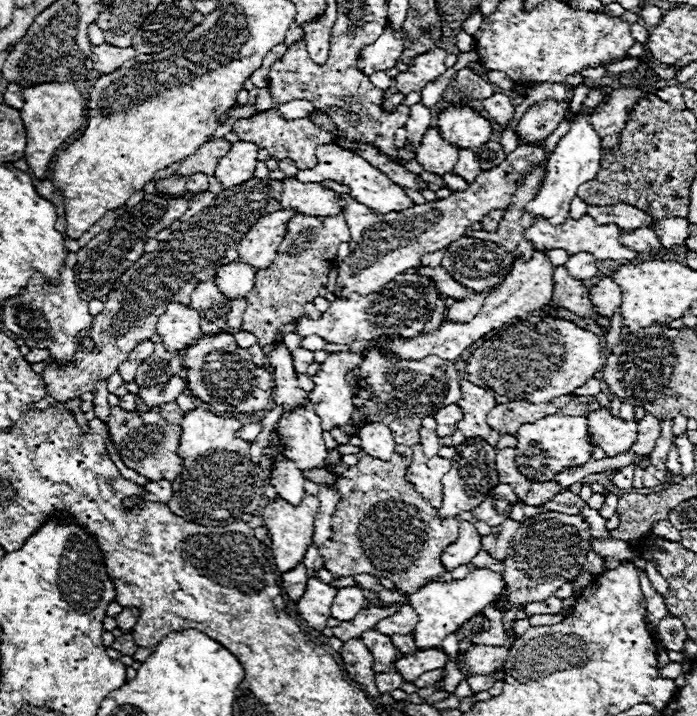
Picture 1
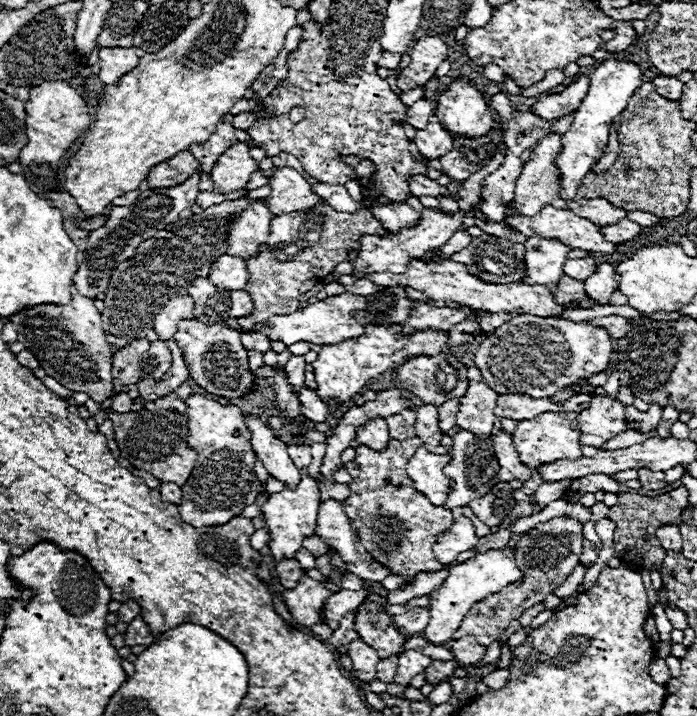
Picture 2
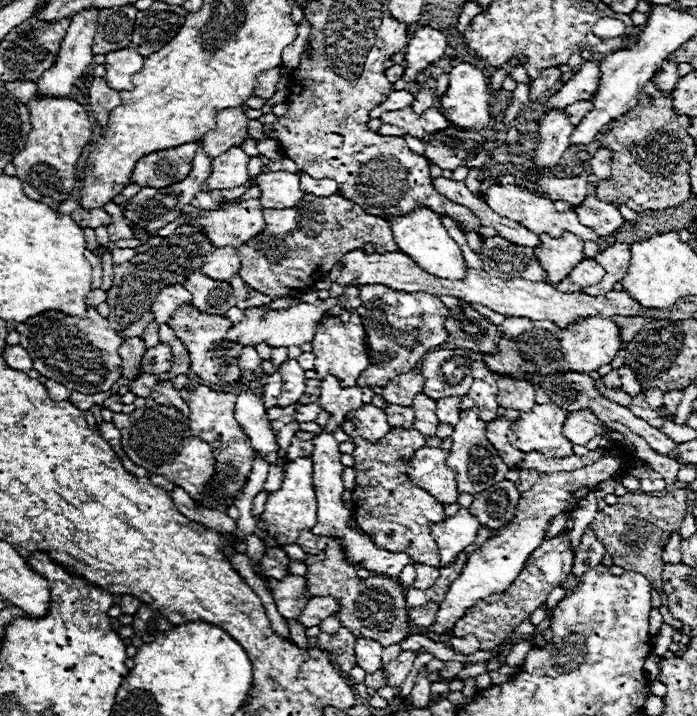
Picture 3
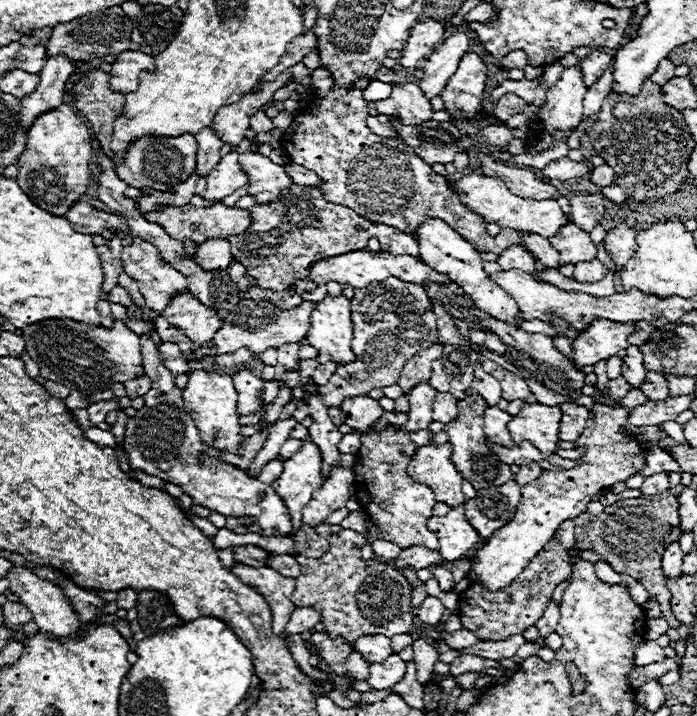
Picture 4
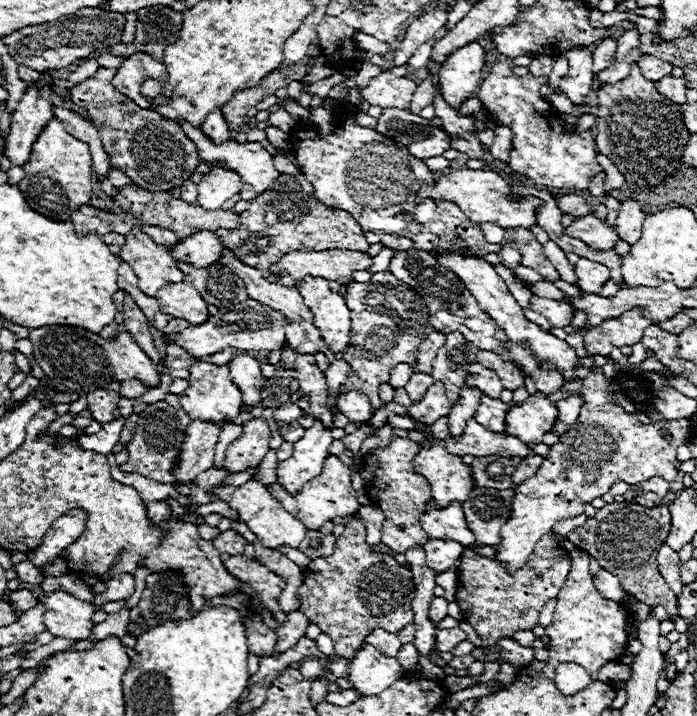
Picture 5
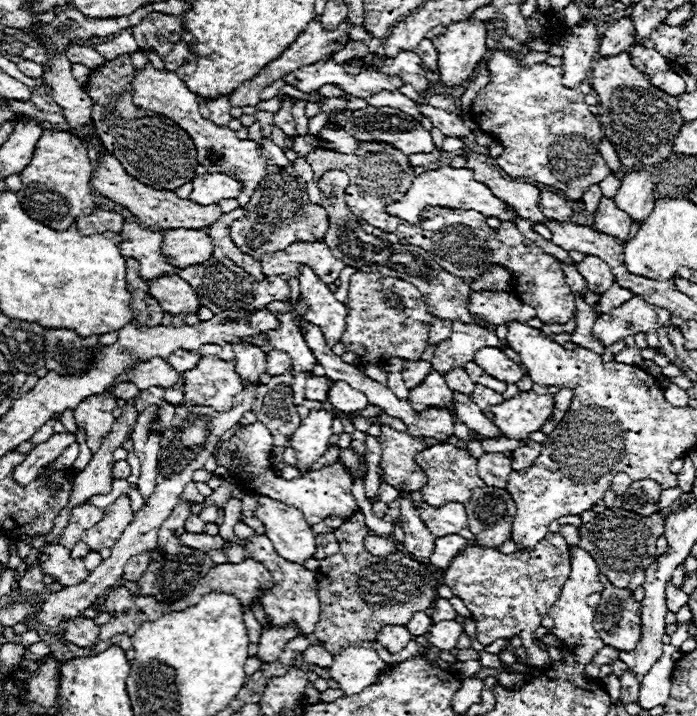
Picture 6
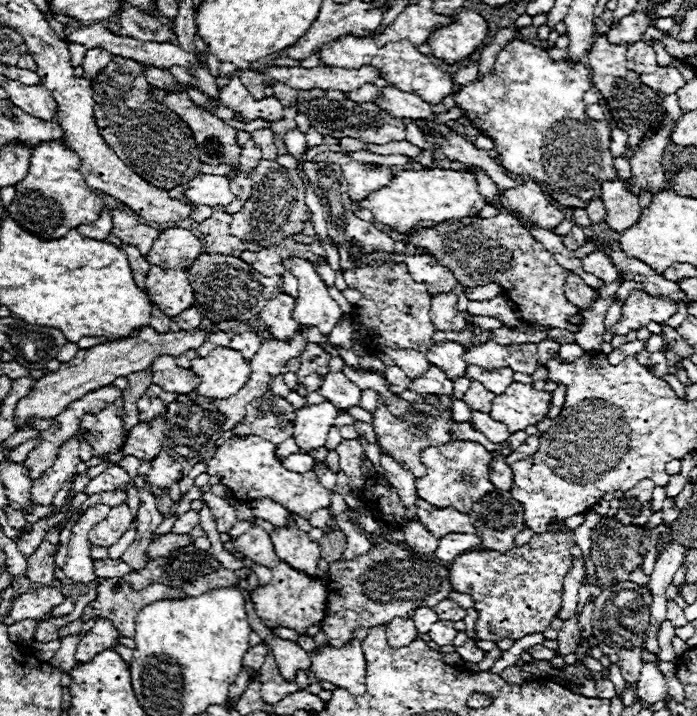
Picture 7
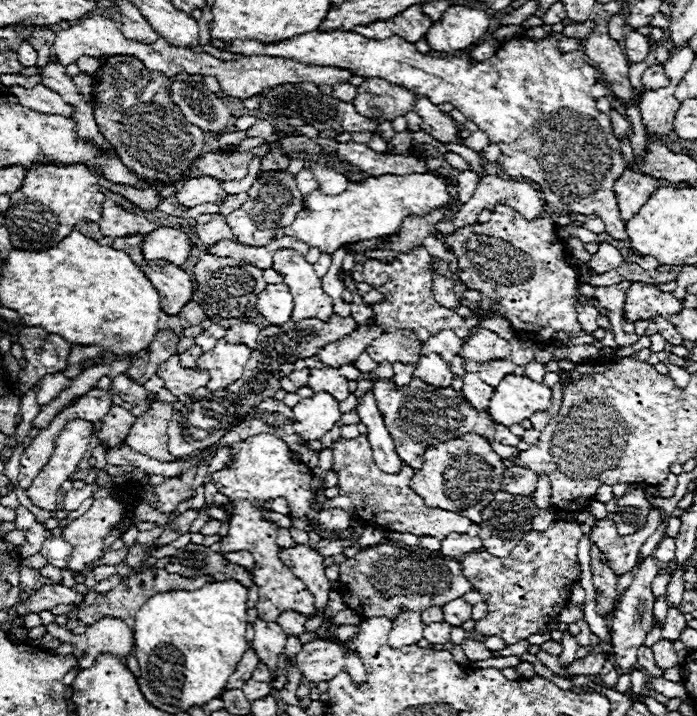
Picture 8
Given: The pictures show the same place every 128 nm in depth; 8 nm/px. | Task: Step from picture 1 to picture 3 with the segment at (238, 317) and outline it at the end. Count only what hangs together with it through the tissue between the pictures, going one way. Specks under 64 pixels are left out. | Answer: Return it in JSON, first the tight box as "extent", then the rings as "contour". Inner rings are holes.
{"extent":[230,276,270,310],"contour":[[[234,276],[234,278],[230,280],[230,284],[232,284],[234,296],[236,296],[236,308],[240,308],[240,310],[244,310],[244,308],[254,308],[254,306],[260,306],[260,304],[270,302],[268,296],[256,292],[256,290],[252,290],[252,288],[248,288],[248,286],[242,282],[240,276]]]}

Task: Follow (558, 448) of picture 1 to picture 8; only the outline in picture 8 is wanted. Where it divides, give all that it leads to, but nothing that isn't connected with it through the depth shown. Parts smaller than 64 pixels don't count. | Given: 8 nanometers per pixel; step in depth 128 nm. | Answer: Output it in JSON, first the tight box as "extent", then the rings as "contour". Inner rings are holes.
{"extent":[488,374,552,426],"contour":[[[512,374],[494,388],[488,412],[492,420],[512,426],[522,424],[522,420],[528,420],[534,412],[548,410],[550,400],[552,392],[548,386],[532,382],[526,376]]]}

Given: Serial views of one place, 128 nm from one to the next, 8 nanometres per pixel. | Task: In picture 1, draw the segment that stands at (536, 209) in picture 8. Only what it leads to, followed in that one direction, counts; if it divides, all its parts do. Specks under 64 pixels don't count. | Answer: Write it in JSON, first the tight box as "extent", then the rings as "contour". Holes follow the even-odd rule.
{"extent":[622,230,662,254],"contour":[[[636,230],[636,232],[622,232],[624,236],[624,244],[628,244],[628,248],[636,250],[636,252],[648,252],[648,254],[656,254],[660,252],[662,244],[658,240],[658,236],[654,234],[654,230]]]}

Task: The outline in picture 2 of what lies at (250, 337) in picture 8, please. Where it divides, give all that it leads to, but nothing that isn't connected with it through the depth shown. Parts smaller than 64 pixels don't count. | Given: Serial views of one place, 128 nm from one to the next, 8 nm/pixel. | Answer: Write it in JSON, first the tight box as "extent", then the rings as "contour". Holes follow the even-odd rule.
{"extent":[244,414,300,490],"contour":[[[246,414],[244,420],[252,432],[252,448],[262,460],[268,474],[294,490],[300,484],[300,470],[288,456],[288,446],[282,440],[274,438],[272,430],[258,416]]]}

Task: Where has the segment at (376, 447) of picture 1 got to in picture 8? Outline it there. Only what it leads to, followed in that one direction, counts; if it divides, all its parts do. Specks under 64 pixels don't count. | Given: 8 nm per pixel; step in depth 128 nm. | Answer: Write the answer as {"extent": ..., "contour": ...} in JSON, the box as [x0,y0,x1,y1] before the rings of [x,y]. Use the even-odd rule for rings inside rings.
{"extent":[308,368,350,402],"contour":[[[320,368],[320,370],[310,370],[310,380],[308,386],[314,392],[328,392],[332,396],[336,396],[338,402],[346,400],[350,396],[348,390],[348,378],[338,374],[338,368]]]}

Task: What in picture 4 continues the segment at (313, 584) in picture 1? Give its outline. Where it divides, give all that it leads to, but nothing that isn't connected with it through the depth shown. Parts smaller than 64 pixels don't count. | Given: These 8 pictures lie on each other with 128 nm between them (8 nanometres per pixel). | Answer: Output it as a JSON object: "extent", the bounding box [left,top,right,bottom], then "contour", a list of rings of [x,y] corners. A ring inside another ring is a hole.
{"extent":[232,562,296,636],"contour":[[[238,562],[232,566],[232,572],[236,572],[236,576],[240,576],[246,584],[256,586],[258,592],[268,600],[272,612],[272,628],[280,636],[292,612],[296,610],[296,606],[292,604],[292,592],[296,580],[280,576],[274,568],[266,568],[266,566],[252,568]]]}

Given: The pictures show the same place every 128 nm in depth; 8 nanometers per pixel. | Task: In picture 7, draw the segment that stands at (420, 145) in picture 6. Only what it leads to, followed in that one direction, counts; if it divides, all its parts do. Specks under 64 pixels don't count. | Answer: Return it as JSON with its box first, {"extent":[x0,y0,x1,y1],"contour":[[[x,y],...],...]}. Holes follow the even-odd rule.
{"extent":[298,100,406,144],"contour":[[[312,100],[312,102],[300,102],[298,112],[306,112],[310,118],[310,124],[322,134],[332,138],[356,138],[360,142],[368,144],[388,144],[388,142],[400,142],[406,140],[406,124],[402,118],[390,116],[386,110],[378,108],[376,104],[356,104],[356,102],[332,102],[332,100]]]}

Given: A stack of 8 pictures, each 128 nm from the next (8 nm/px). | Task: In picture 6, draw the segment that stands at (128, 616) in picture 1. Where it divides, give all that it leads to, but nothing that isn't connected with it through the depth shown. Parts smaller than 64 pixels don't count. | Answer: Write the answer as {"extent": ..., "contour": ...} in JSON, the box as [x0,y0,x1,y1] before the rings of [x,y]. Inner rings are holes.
{"extent":[122,552,148,582],"contour":[[[144,552],[140,556],[132,556],[132,560],[128,560],[128,564],[124,566],[122,580],[138,582],[138,578],[144,574],[146,568],[148,568],[148,552]]]}

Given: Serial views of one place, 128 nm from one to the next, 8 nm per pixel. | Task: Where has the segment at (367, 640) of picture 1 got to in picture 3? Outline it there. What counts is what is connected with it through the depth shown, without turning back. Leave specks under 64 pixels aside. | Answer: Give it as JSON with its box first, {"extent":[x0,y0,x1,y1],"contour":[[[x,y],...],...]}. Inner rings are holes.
{"extent":[304,538,408,644],"contour":[[[328,538],[328,546],[318,556],[308,556],[304,560],[308,566],[308,594],[312,596],[336,596],[344,608],[336,614],[342,626],[350,628],[356,638],[368,638],[384,644],[400,644],[408,638],[408,608],[404,600],[402,586],[388,576],[370,576],[366,582],[360,582],[356,570],[346,562],[340,544],[334,538]]]}

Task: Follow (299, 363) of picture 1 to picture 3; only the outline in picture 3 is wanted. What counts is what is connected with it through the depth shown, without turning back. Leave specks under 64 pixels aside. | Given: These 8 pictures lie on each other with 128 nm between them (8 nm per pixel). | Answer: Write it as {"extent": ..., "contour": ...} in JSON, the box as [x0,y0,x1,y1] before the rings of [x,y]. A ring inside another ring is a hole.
{"extent":[278,360,304,406],"contour":[[[286,360],[280,366],[282,374],[282,394],[278,396],[278,406],[290,406],[304,394],[304,370],[296,360]]]}

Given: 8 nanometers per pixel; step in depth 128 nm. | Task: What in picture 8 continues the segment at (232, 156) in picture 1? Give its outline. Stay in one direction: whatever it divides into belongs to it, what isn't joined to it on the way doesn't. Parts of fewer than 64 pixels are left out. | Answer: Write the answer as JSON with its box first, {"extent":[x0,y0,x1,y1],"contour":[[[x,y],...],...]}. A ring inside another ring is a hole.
{"extent":[176,176,228,208],"contour":[[[198,176],[198,178],[188,178],[182,184],[182,188],[176,194],[176,200],[186,208],[194,208],[206,202],[220,204],[226,200],[226,196],[228,194],[220,188],[220,180],[212,176]]]}

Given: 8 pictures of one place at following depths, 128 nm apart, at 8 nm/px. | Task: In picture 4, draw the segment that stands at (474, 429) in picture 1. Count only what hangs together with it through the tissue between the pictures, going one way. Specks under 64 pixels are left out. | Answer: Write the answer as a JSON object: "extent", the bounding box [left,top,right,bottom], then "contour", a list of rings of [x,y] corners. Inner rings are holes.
{"extent":[466,364,502,406],"contour":[[[480,364],[474,366],[474,380],[472,380],[470,388],[466,390],[466,394],[468,396],[480,396],[480,398],[484,398],[488,406],[496,406],[498,400],[502,398],[500,384],[496,382],[494,376],[486,374]]]}

